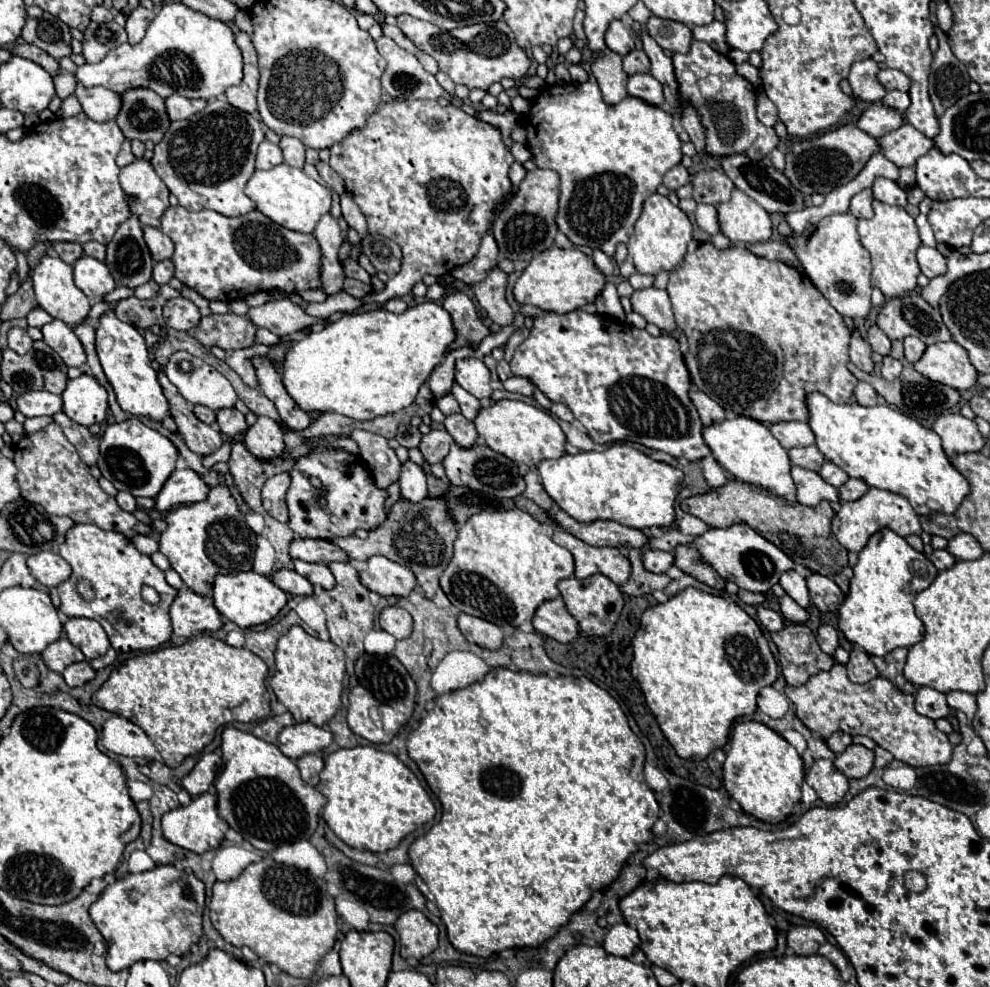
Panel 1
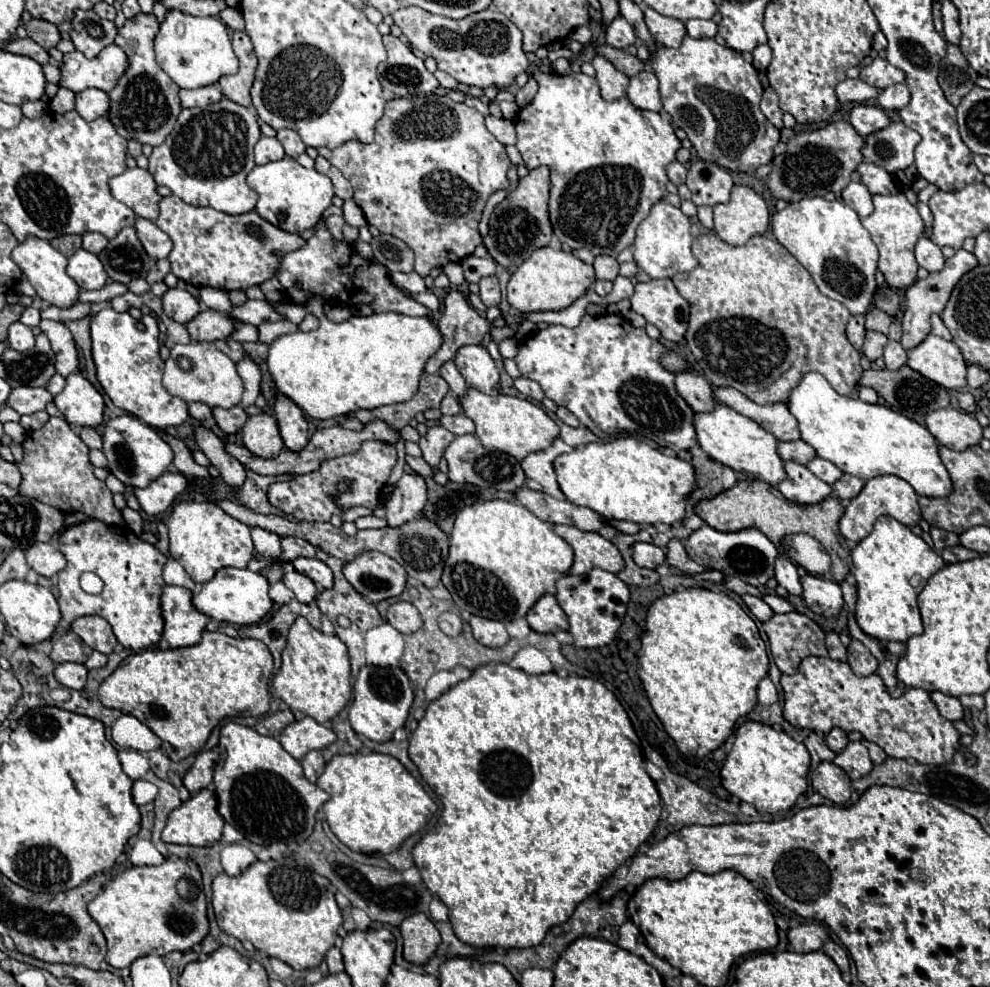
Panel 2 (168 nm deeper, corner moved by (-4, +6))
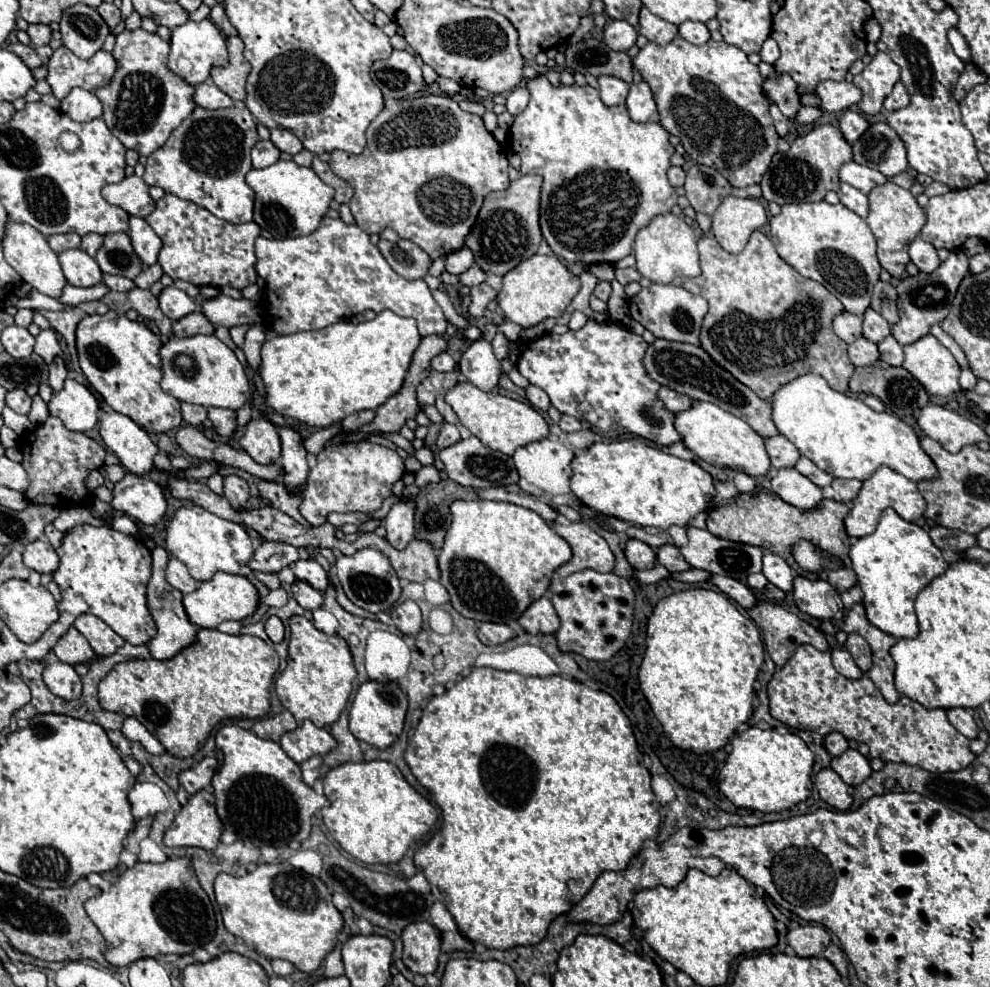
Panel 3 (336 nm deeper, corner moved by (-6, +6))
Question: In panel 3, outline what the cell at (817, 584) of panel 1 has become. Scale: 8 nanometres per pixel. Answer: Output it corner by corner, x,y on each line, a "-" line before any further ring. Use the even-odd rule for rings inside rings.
795,577
793,581
795,589
793,589
793,599
797,603
797,607
815,617
815,619
833,619
833,611
827,603
827,593
833,589
827,581
817,579
817,581
809,581
807,577

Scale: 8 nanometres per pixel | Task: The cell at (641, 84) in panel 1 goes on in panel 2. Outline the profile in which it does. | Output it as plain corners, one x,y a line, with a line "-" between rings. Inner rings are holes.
643,69
639,75
631,77
627,87
627,97
637,109
645,111
661,111
659,97
659,81
651,69

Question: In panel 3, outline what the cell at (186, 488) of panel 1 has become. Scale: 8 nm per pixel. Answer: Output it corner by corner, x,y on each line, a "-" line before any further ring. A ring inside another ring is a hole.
127,473
113,489
113,509
125,511
143,525
155,525
165,515
165,487
159,483

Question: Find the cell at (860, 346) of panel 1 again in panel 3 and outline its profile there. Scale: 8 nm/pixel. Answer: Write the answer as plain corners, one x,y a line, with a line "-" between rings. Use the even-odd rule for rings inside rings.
841,313
835,317
833,321
833,331
845,341
845,343
853,343
855,339
861,337
861,325
863,325
863,319
859,315
853,315
853,313

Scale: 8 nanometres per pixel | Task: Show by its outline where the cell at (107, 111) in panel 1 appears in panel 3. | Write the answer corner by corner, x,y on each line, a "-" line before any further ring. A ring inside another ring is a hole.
75,87
61,101
61,111
65,115
69,115
73,121
93,121
95,117
101,117
103,105
93,91
85,91
85,89

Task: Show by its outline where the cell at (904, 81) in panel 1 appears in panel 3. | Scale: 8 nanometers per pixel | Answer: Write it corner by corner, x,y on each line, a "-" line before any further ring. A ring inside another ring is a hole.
879,51
865,69
855,75
853,83
863,91
863,99
859,103
863,113
879,113
883,107
883,99
889,95
893,85
899,81
901,67
893,63
893,59

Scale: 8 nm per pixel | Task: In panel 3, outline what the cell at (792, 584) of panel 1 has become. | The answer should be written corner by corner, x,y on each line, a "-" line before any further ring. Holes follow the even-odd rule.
765,551
763,555
763,575
769,579
769,583
777,585
783,591
793,591
793,571
791,567
785,563
785,559
781,559
779,555

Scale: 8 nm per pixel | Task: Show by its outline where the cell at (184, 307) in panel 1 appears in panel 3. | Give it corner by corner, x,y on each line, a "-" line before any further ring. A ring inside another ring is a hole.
165,287
159,295
159,305
161,305
161,311
171,321
179,321
197,309
195,301
185,291
179,291
177,287

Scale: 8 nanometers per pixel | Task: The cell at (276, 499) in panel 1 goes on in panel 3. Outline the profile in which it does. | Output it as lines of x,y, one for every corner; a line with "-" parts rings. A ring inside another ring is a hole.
361,441
361,443
341,443
341,445
329,445
317,455
317,465
309,471
307,477
307,491
303,495
303,501
299,505
299,513
313,525
323,525
327,521
327,515
337,511
337,513
351,513
351,511
363,511
363,513
373,513
381,509
381,503
385,497
391,495
391,485
401,479
405,473
403,459
395,449
387,449
377,443

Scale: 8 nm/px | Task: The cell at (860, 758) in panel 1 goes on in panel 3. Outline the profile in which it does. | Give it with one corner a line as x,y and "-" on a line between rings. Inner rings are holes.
847,749
843,755
833,757
831,769
835,769
841,775
841,779
853,787
861,785
873,773
867,757
861,755
859,749

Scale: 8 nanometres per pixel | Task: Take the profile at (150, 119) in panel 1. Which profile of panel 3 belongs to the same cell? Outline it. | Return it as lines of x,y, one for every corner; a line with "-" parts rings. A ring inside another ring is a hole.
143,29
117,35
113,57
117,61
117,73
111,83
97,89
95,95
103,103
103,121
111,133
127,147
135,149
139,155
151,155
155,149
163,147
171,131
181,125
181,121
193,111
195,103
191,99
193,85
177,79
167,67
165,59
169,55
169,43
157,33

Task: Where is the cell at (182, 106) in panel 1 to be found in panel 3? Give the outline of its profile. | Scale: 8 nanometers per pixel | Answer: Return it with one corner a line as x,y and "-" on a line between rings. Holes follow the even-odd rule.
205,81
205,83
195,85
193,101
195,101
199,107
205,107
205,109
233,107
233,103
235,103
229,95
225,95
225,93
223,93
215,83
211,83
211,81

